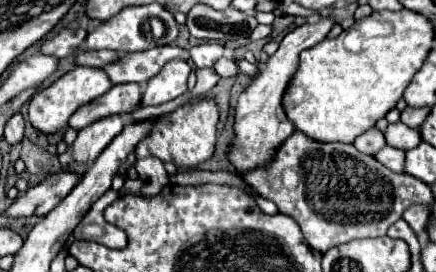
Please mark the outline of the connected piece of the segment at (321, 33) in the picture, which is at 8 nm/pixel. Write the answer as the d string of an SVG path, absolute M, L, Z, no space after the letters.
M331 16L319 18L319 22L307 22L303 26L297 26L291 30L279 44L279 50L267 60L265 70L261 70L249 84L247 90L237 100L235 106L235 142L233 150L229 152L231 162L235 164L237 172L249 172L257 166L263 166L271 160L271 154L279 144L295 130L291 120L287 120L287 114L283 112L283 92L287 90L287 84L291 82L291 76L295 76L299 68L299 54L319 42L325 40L329 30L333 28L335 20Z

